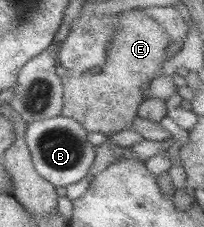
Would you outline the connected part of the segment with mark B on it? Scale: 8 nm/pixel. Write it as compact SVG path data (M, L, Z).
M53 116L25 124L22 140L25 141L35 172L53 186L75 184L89 172L95 148L89 142L87 131L73 118Z

